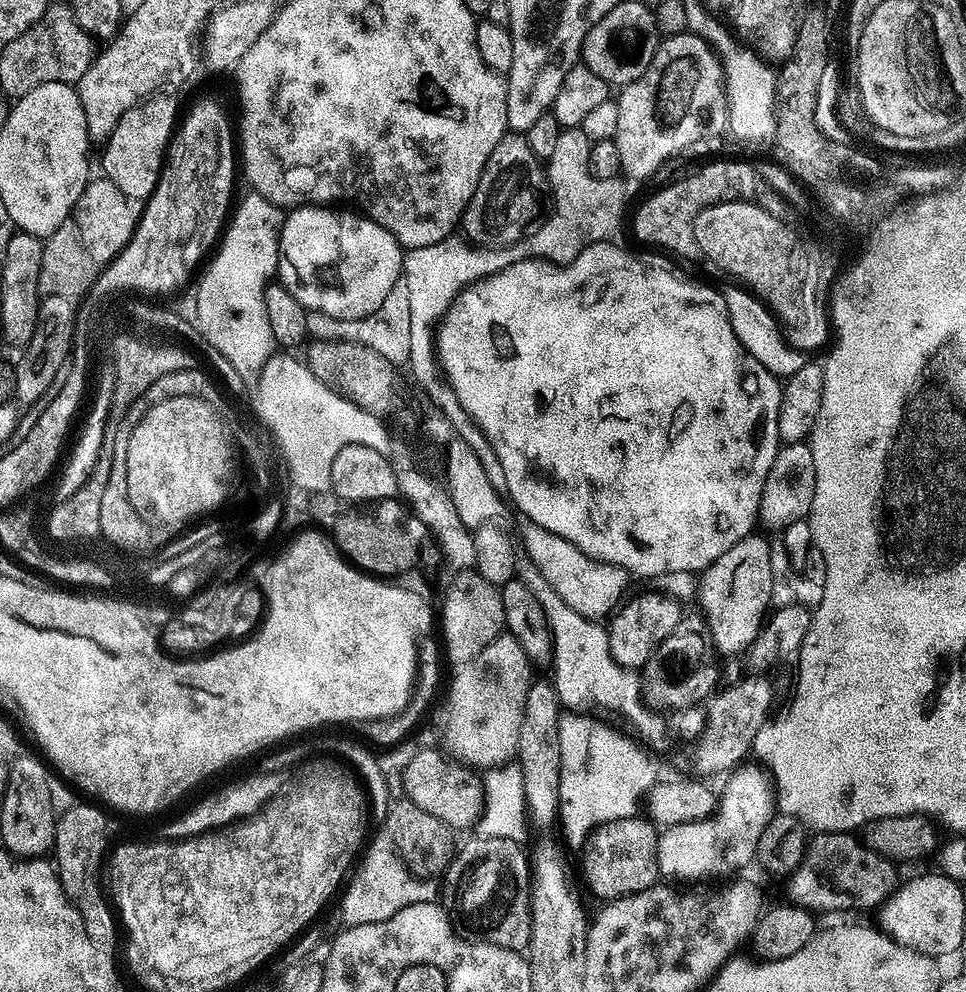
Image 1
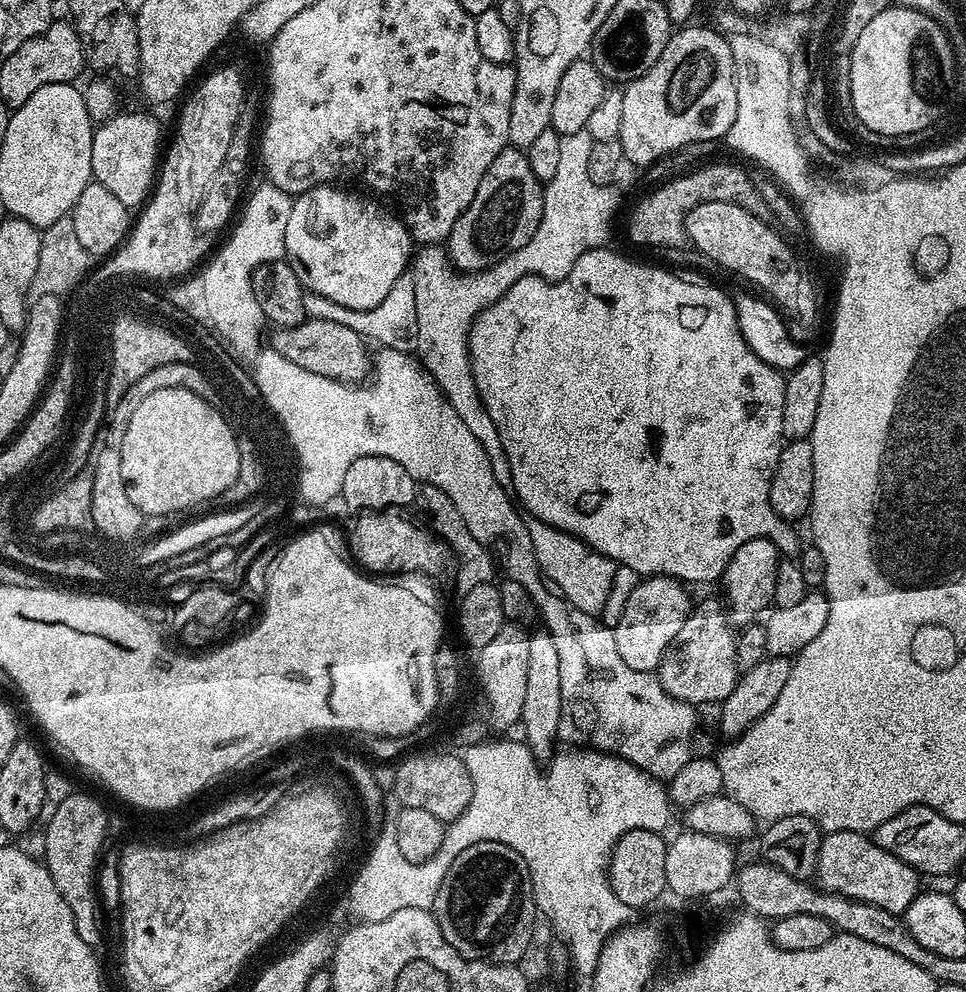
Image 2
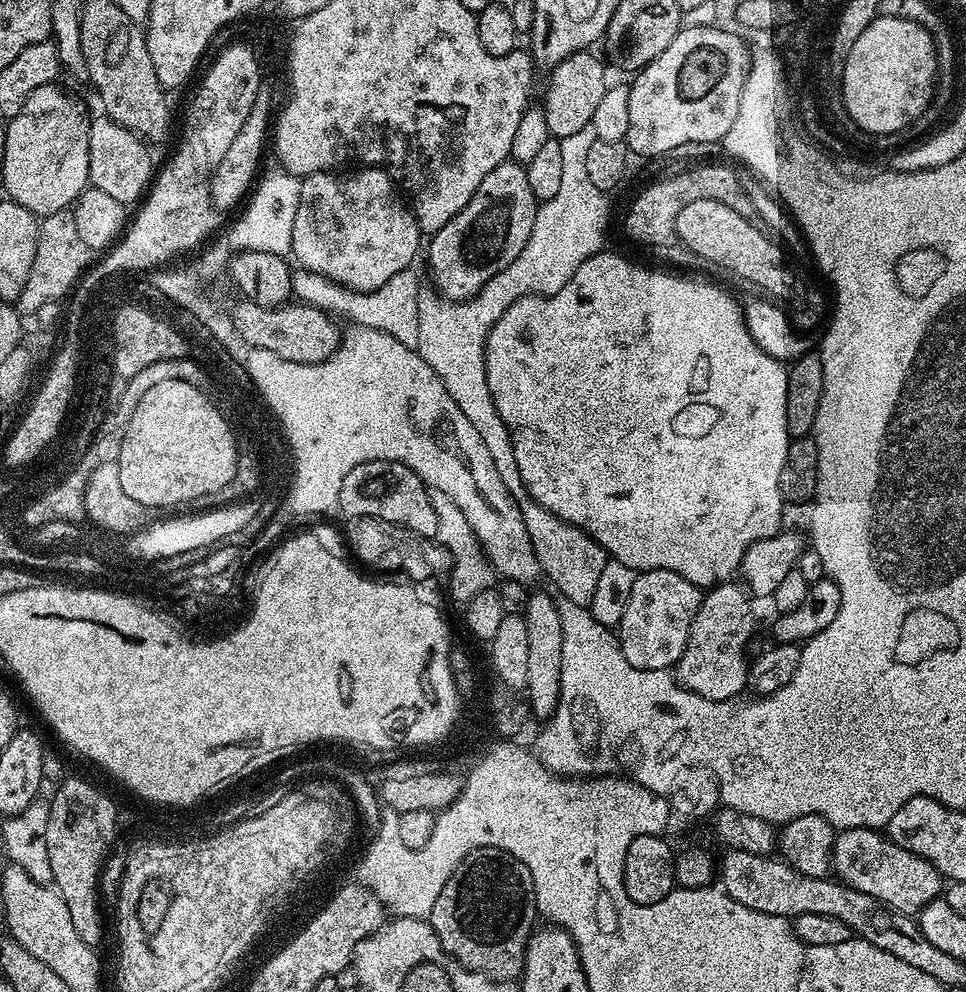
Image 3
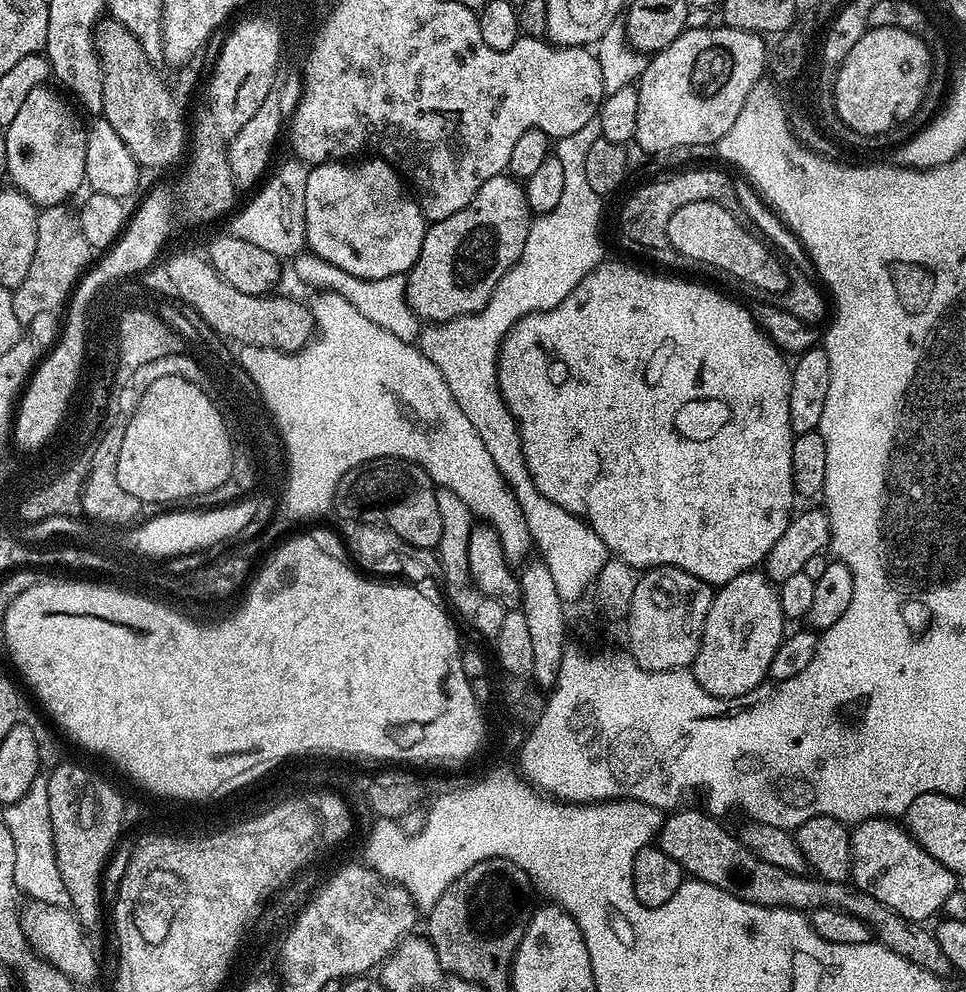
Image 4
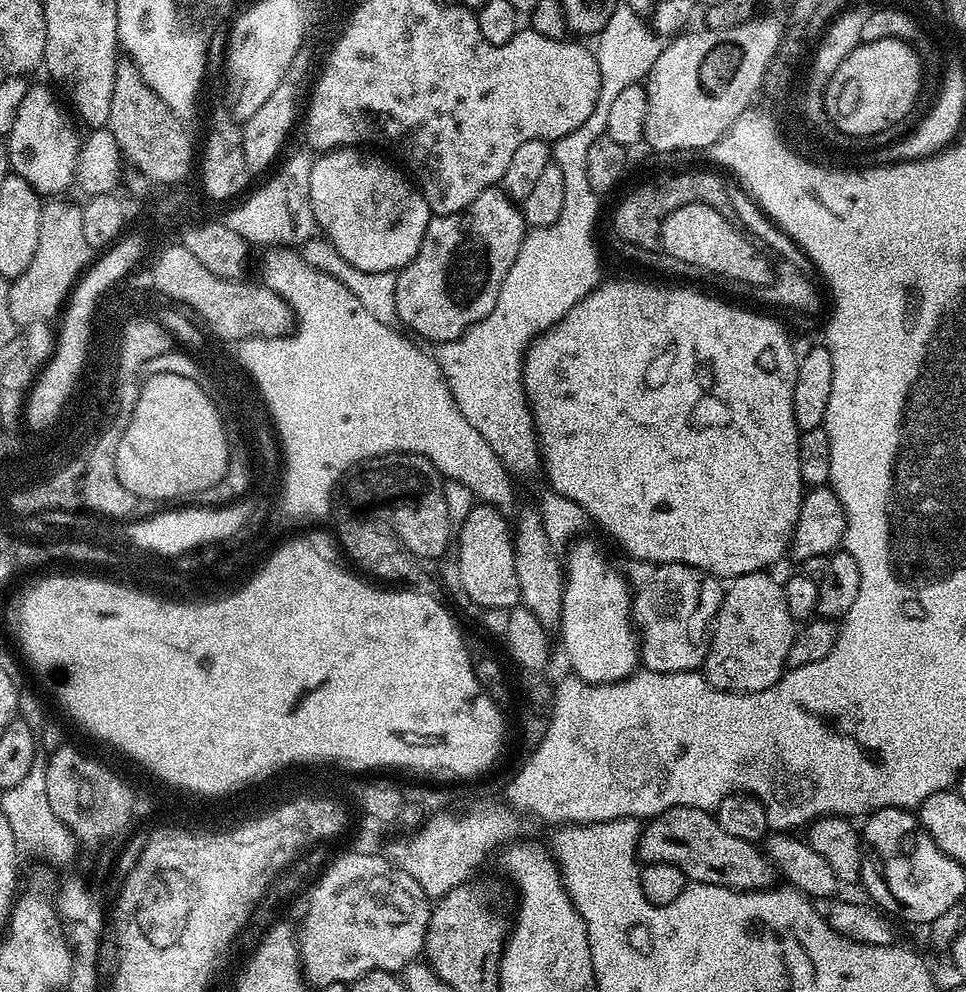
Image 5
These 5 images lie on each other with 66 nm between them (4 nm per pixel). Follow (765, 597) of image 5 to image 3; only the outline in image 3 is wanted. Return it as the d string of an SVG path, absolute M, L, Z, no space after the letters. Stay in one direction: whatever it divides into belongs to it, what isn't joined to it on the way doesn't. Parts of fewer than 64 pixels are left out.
M725 582L704 592L696 620L690 626L686 650L674 665L677 684L702 698L735 701L739 697L736 695L750 684L748 643L752 640L753 601L749 593L737 584Z

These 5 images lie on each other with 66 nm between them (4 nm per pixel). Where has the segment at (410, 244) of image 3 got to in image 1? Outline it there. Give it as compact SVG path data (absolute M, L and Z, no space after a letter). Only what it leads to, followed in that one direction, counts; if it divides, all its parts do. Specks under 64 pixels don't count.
M310 203L291 209L284 217L280 228L278 280L309 313L333 316L339 320L366 318L386 302L386 294L390 294L394 282L402 278L405 249L401 248L390 230L374 222L371 216L356 212L339 212L336 206Z

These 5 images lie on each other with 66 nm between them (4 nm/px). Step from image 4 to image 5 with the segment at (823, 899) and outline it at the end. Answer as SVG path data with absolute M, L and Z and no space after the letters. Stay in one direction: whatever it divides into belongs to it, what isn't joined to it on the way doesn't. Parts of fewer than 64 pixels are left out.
M671 808L651 817L643 825L636 855L644 864L669 864L682 870L685 881L693 884L722 886L735 892L763 892L778 880L771 860L753 841L726 833L715 815L701 808Z

